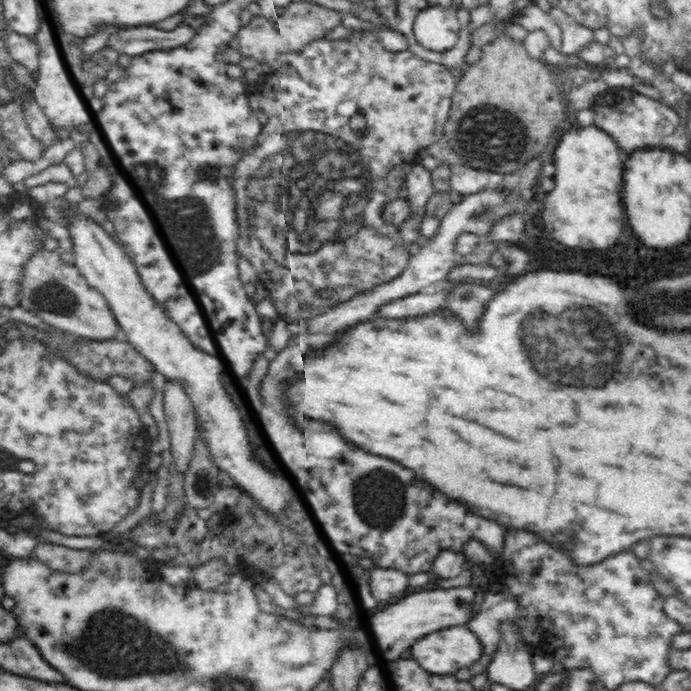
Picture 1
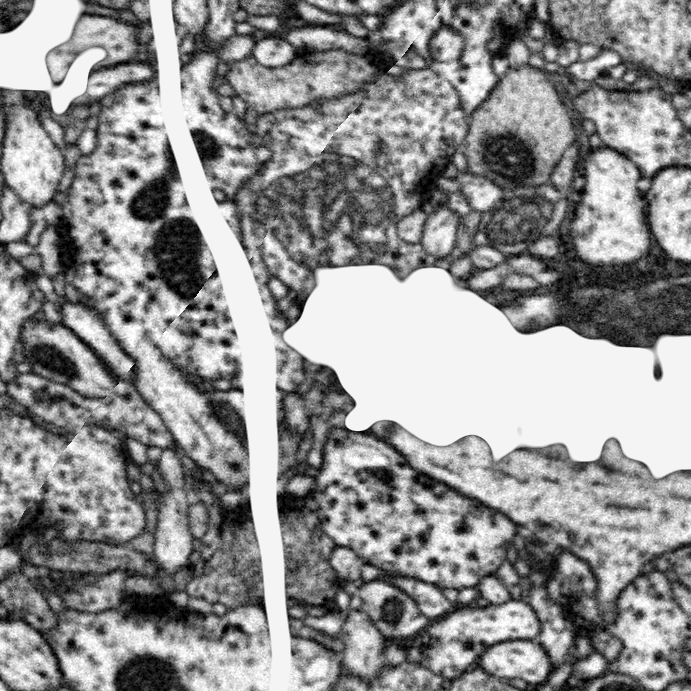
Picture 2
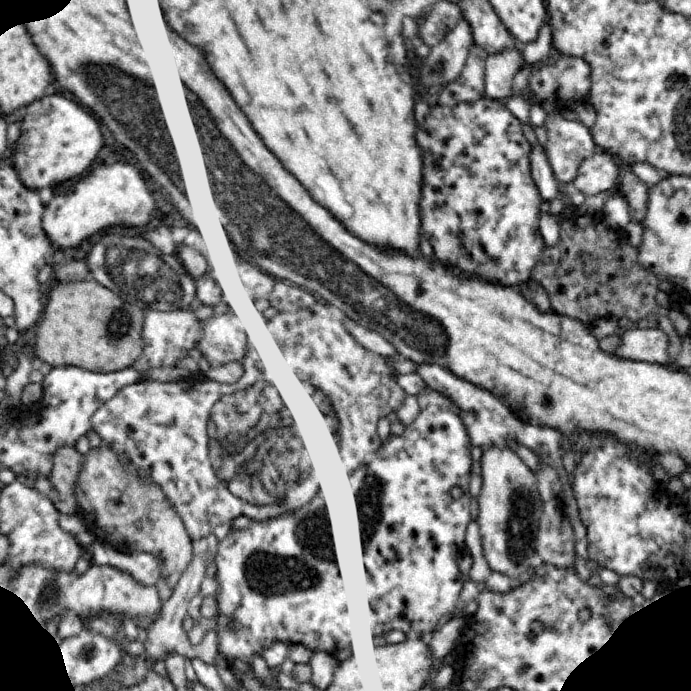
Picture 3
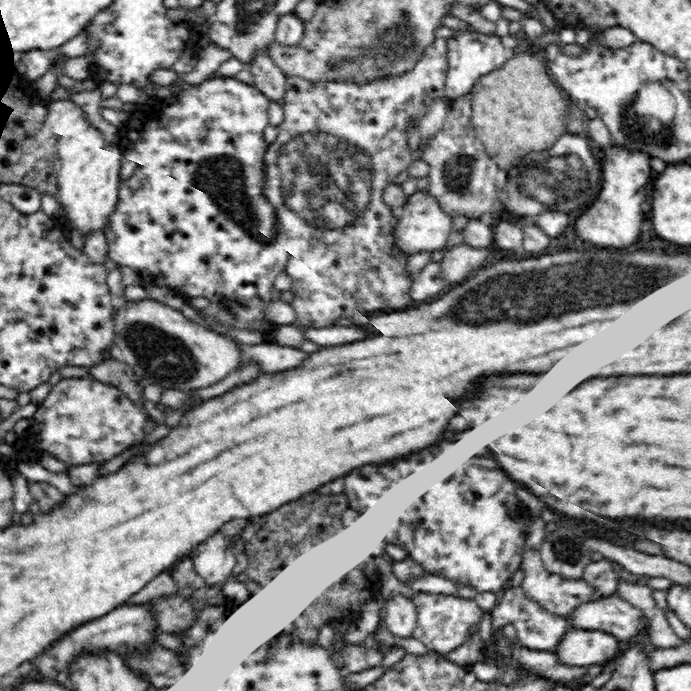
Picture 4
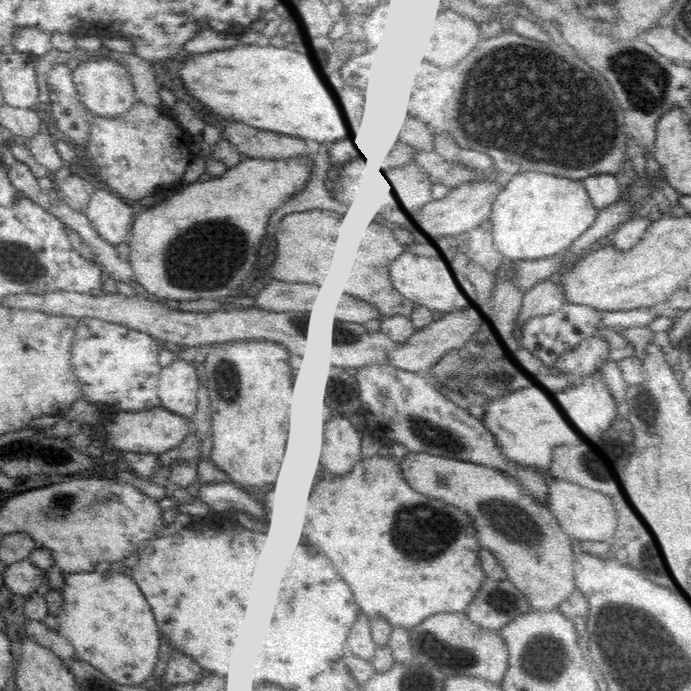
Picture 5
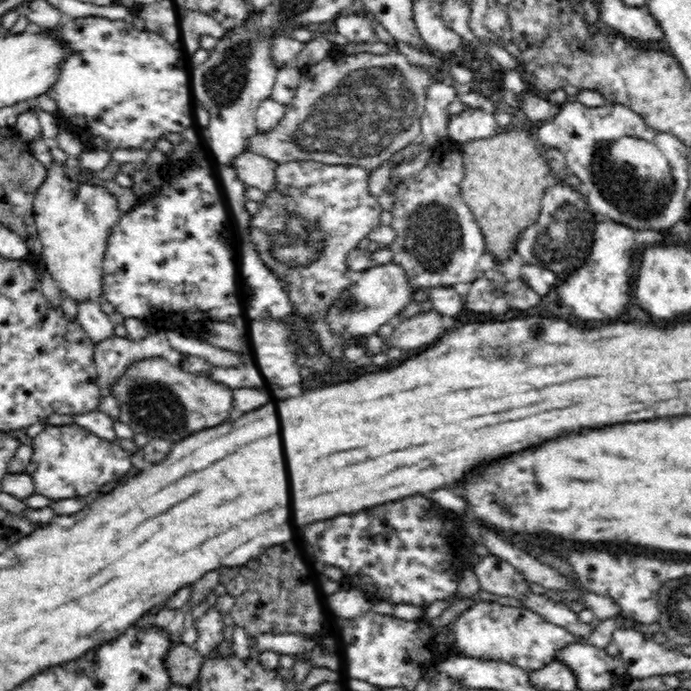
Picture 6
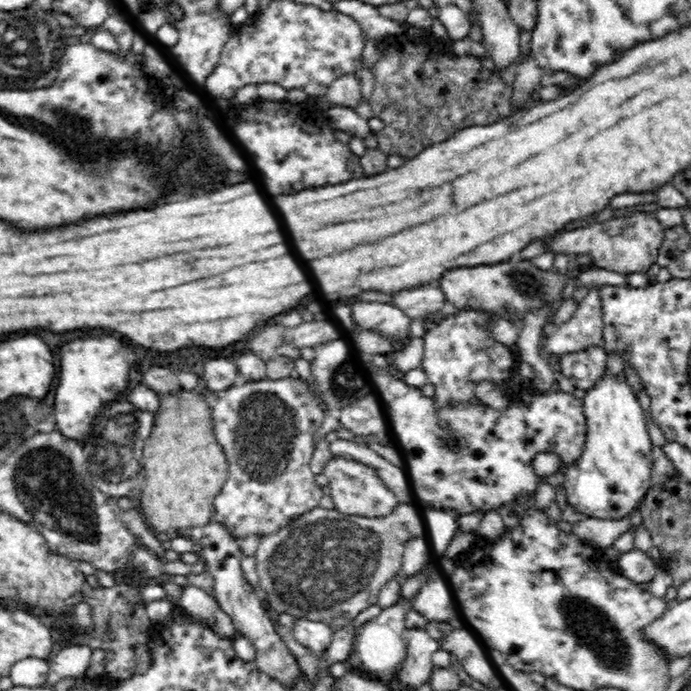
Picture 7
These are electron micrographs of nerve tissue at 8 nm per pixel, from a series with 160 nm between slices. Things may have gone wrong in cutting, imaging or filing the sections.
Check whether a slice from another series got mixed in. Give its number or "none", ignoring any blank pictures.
5

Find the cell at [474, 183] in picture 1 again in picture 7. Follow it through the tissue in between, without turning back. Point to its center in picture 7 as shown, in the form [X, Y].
[267, 428]

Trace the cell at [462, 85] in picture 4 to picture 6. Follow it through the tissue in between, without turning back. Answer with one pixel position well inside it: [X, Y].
[478, 125]

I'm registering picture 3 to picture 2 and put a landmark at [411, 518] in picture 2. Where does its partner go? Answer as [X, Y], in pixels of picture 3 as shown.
[476, 196]

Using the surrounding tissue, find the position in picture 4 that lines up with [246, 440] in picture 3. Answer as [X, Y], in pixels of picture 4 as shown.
[334, 162]

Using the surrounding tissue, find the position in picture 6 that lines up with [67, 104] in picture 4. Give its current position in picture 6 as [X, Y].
[61, 149]

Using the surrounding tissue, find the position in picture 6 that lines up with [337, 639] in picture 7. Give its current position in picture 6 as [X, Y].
[340, 46]

